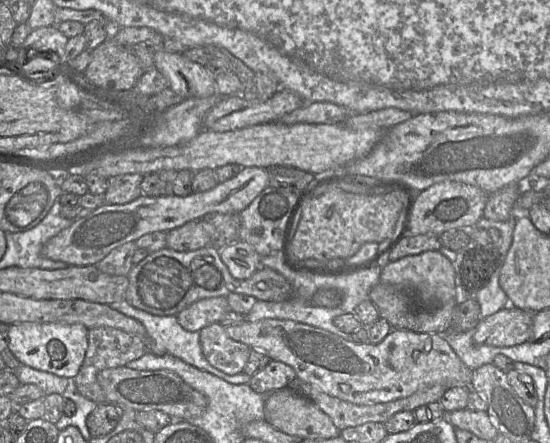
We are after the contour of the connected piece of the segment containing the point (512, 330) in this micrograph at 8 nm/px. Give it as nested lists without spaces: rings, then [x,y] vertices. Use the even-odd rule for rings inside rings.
[[[508,306],[482,319],[473,336],[477,345],[511,347],[529,341],[534,313]]]

